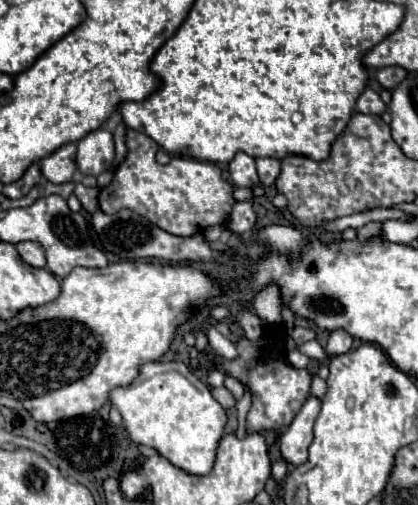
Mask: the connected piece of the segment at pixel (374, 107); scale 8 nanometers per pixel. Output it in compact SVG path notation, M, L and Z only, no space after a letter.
M366 89L356 103L356 111L358 113L370 113L370 115L382 115L386 111L386 105L382 107L382 99L376 91Z

